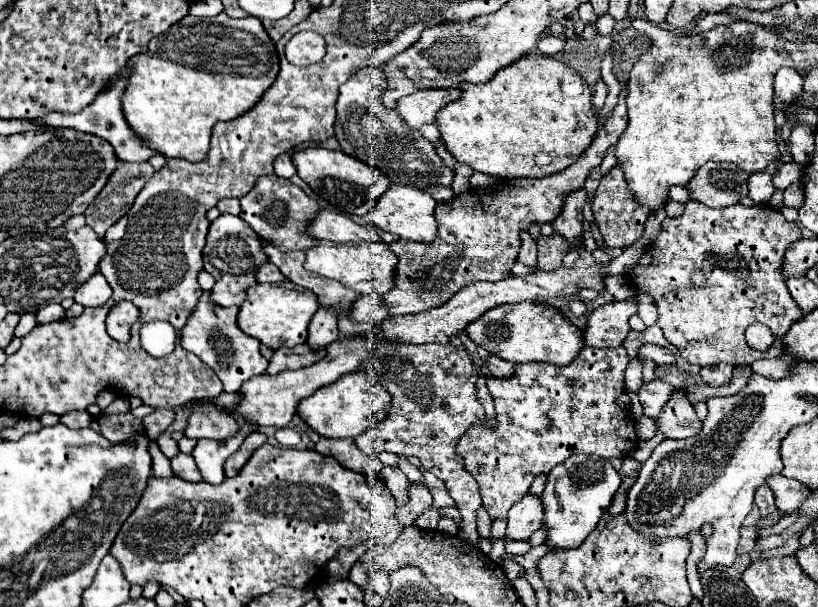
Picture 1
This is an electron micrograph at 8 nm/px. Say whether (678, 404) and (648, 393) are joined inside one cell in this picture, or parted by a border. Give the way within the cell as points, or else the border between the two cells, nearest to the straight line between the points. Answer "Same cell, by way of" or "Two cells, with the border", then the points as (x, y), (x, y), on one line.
Two cells, with the border (658, 419), (659, 414), (663, 409), (663, 406), (665, 406), (665, 404), (669, 401), (672, 391), (676, 388)

